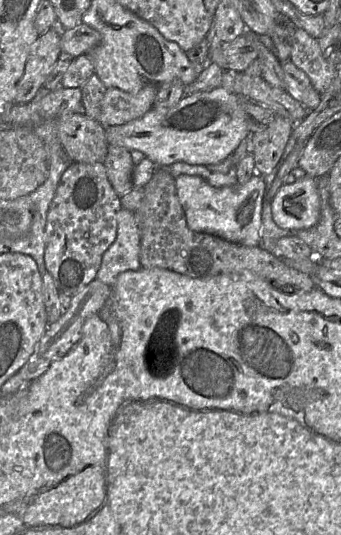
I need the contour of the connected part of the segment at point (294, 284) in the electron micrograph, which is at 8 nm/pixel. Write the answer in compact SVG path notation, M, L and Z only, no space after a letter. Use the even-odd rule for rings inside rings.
M157 168L149 181L120 198L121 208L131 211L140 231L141 268L163 268L192 278L211 278L221 274L252 275L270 282L284 292L309 292L317 288L306 274L288 266L259 246L244 246L218 236L191 231L176 194L175 180Z

